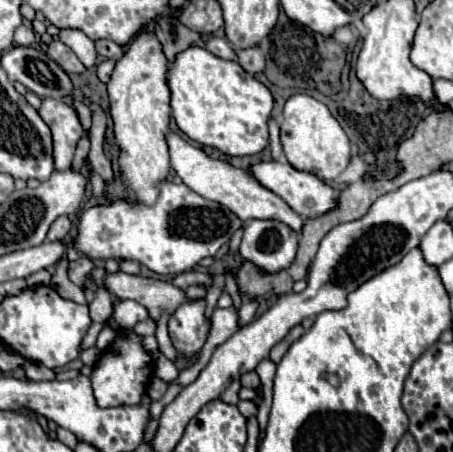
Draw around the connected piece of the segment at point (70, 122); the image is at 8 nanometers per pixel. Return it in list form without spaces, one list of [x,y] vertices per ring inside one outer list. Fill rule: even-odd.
[[[43,99],[39,109],[41,119],[47,123],[53,135],[53,163],[55,171],[67,171],[77,147],[77,141],[83,135],[77,113],[71,105],[59,99]]]

